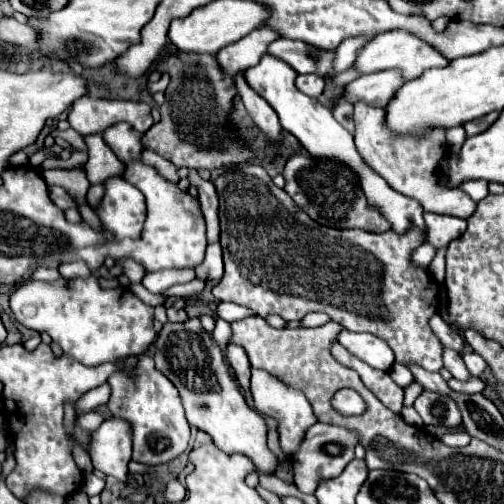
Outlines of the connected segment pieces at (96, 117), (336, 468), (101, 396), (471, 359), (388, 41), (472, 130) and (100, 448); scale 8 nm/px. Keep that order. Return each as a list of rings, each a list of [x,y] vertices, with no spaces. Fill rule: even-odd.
[[[80,97],[78,101],[74,101],[72,111],[68,115],[68,123],[80,135],[102,133],[120,121],[130,123],[138,133],[146,133],[154,125],[150,105],[134,103],[134,101],[108,101],[96,97]]]
[[[314,423],[306,431],[298,451],[292,457],[294,485],[302,493],[310,493],[312,495],[322,479],[332,479],[332,477],[340,475],[342,469],[354,459],[356,443],[358,443],[356,435],[352,431],[348,431],[348,429],[344,429],[344,427],[334,427],[334,425],[326,425],[326,423]]]
[[[106,383],[106,385],[100,385],[100,387],[84,393],[84,395],[74,403],[74,409],[76,409],[76,413],[94,411],[94,407],[106,405],[108,397],[110,397],[110,387],[108,387],[108,383]]]
[[[464,353],[462,359],[464,359],[464,363],[472,375],[480,375],[486,369],[486,361],[478,353]]]
[[[398,29],[376,35],[370,43],[366,43],[366,47],[362,47],[362,51],[358,51],[358,61],[354,61],[354,67],[358,69],[360,75],[370,73],[370,71],[386,71],[386,69],[398,67],[398,71],[406,75],[406,81],[420,77],[430,67],[446,67],[446,65],[448,65],[448,59],[444,59],[436,49],[432,49],[422,39],[410,35],[408,31],[398,31]]]
[[[492,111],[492,113],[488,113],[488,115],[484,115],[484,117],[480,117],[480,119],[474,119],[474,121],[468,121],[466,125],[464,125],[464,129],[466,129],[466,135],[468,137],[472,137],[472,135],[478,135],[478,133],[482,133],[482,131],[486,131],[496,119],[498,119],[498,111]]]
[[[106,419],[90,439],[88,453],[92,457],[94,469],[104,475],[114,475],[120,481],[126,481],[128,463],[132,455],[130,427],[122,419]]]

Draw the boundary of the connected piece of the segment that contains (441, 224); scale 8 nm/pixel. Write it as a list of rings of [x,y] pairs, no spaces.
[[[424,213],[424,221],[428,227],[426,239],[436,249],[446,247],[450,241],[458,239],[466,231],[466,221],[450,215],[438,215],[438,213]]]

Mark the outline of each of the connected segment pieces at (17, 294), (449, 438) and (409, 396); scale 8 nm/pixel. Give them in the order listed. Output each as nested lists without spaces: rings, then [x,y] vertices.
[[[96,273],[74,279],[58,277],[52,283],[30,281],[16,285],[10,295],[10,309],[20,325],[48,333],[66,355],[84,365],[100,365],[128,355],[140,355],[156,339],[152,327],[154,307],[142,303],[132,291],[100,287]]]
[[[456,431],[456,433],[448,433],[448,435],[442,437],[442,441],[448,443],[450,447],[464,447],[464,445],[470,443],[470,439],[472,437],[466,431]]]
[[[412,383],[412,385],[408,385],[406,389],[404,389],[404,405],[406,407],[412,407],[412,403],[414,403],[414,399],[420,395],[424,391],[424,387],[420,385],[420,383]]]

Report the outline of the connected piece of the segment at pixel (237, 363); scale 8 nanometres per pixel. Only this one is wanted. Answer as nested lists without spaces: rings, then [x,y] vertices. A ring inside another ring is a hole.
[[[226,347],[226,359],[230,367],[236,373],[236,379],[240,381],[240,387],[248,391],[250,387],[250,363],[242,347]]]

